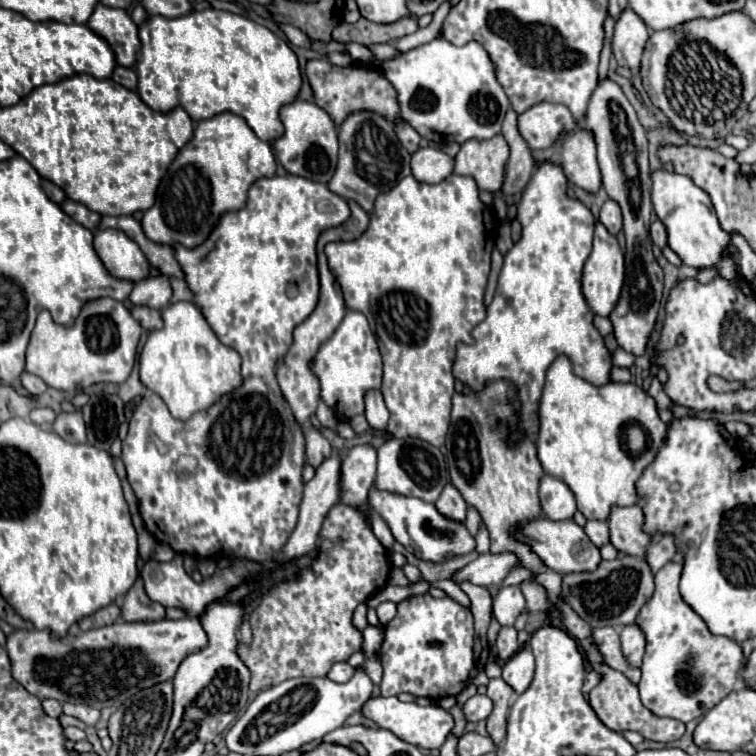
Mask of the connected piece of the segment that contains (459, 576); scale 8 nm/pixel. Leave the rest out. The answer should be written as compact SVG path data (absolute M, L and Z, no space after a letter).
M479 554L477 560L469 562L465 568L457 570L451 580L461 584L461 582L471 582L475 586L491 586L491 584L501 584L501 580L507 576L509 570L517 566L515 554Z

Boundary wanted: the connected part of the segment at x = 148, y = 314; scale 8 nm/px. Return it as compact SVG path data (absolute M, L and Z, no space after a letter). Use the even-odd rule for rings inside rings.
M133 306L131 314L135 316L135 320L139 320L139 324L145 330L159 330L163 326L163 318L159 310L151 310L147 306Z

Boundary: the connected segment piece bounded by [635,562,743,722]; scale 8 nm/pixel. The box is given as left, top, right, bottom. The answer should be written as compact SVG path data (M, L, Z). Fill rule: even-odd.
M667 562L655 574L655 594L641 608L635 622L647 638L643 676L639 682L641 702L657 716L689 722L709 712L737 686L743 650L729 638L713 636L693 608L685 604L679 594L681 570L683 564Z

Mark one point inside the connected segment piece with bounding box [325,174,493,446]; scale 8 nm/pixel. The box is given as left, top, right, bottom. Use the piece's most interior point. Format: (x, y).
(419, 272)

